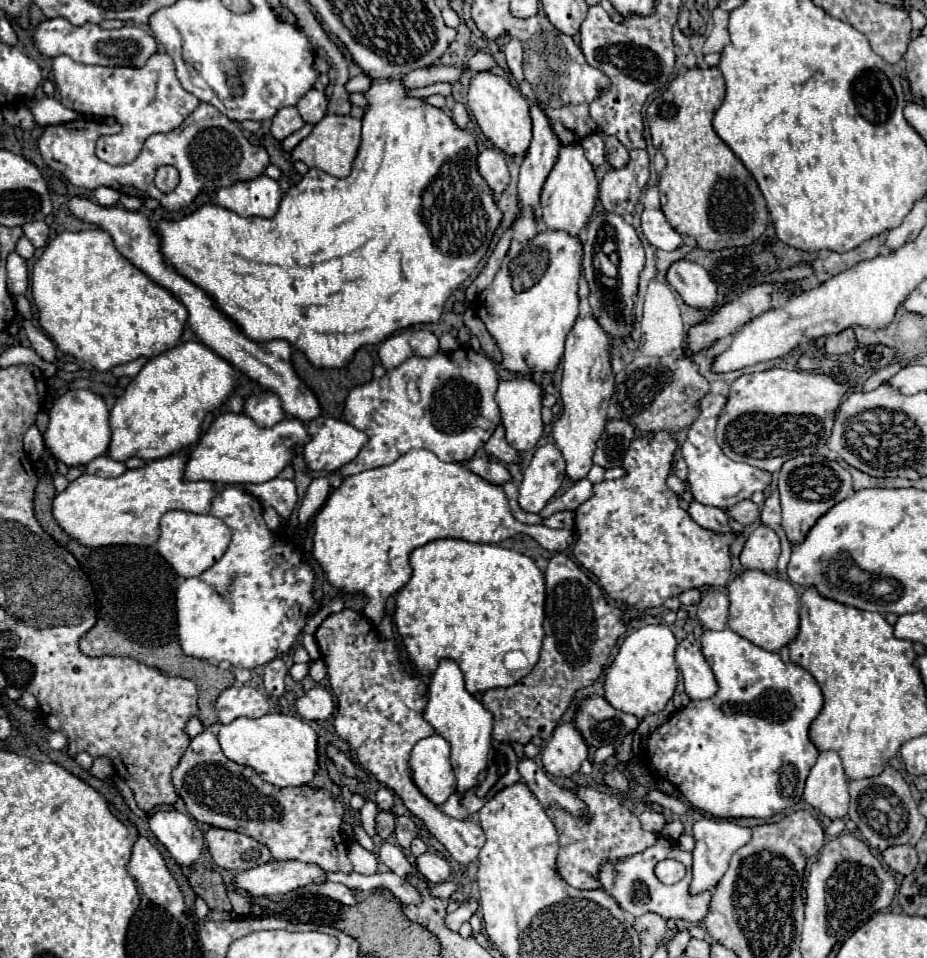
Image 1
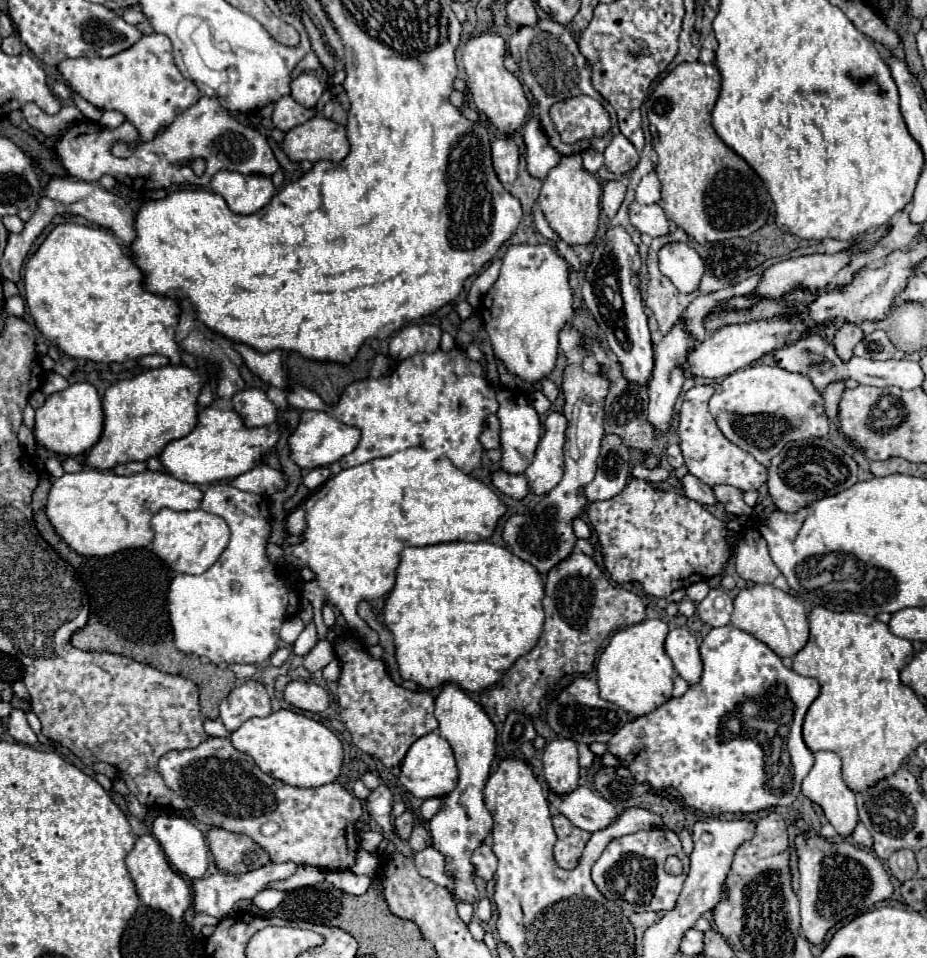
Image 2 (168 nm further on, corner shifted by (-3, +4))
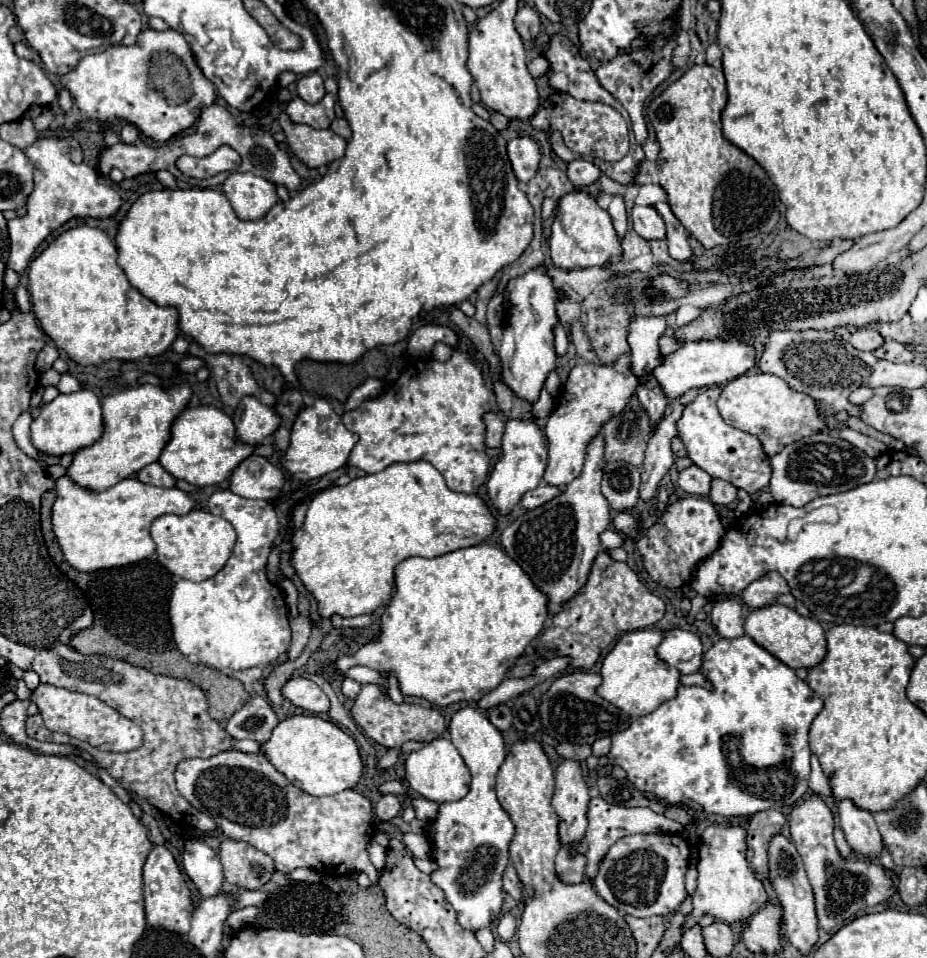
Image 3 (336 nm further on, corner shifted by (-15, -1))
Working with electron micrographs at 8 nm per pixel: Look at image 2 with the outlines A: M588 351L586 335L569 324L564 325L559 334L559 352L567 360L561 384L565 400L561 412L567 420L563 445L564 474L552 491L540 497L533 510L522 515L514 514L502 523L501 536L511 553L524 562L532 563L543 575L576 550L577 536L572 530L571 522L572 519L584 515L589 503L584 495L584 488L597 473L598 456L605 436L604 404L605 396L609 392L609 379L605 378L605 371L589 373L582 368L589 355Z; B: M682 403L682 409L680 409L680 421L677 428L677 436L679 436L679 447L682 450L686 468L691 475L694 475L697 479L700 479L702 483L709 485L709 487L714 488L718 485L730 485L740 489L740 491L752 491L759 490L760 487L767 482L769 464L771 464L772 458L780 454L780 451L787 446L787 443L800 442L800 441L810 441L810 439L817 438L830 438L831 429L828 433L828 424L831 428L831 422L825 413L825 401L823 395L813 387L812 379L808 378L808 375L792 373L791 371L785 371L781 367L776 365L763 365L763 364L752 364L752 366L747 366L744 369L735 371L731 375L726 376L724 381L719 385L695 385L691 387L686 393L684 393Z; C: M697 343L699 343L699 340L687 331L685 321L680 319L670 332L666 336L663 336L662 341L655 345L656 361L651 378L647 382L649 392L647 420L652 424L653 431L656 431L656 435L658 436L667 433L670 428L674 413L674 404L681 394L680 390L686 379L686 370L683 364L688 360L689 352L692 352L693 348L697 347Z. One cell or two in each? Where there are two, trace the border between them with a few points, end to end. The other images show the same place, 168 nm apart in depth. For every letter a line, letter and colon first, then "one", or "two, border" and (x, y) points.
A: one
B: two, border (714, 385), (708, 409), (715, 425), (732, 443), (751, 454), (766, 468)
C: one

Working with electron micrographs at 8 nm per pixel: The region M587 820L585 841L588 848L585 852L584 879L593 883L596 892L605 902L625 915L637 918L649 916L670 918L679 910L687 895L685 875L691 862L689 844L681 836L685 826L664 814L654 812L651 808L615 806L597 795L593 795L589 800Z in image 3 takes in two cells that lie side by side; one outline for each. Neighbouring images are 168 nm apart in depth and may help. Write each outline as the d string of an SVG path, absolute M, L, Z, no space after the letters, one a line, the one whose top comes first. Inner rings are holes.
M593 795L589 800L587 812L588 826L585 832L585 841L588 846L586 864L584 869L584 879L593 883L598 867L608 849L624 836L648 833L676 833L681 835L684 831L682 824L671 820L664 814L658 814L648 807L625 807L609 804L608 801L597 795Z
M676 833L624 836L608 849L600 862L593 885L605 902L637 918L670 918L686 898L685 875L691 858L689 844Z

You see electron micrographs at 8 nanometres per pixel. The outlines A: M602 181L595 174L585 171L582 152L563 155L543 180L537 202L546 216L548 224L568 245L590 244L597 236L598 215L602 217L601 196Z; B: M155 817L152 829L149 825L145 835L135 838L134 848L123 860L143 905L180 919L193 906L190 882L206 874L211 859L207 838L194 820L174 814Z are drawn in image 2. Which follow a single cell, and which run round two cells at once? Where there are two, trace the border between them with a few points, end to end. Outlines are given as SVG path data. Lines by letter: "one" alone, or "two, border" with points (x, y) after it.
A: one
B: two, border (149, 830), (159, 843), (167, 860), (190, 881)

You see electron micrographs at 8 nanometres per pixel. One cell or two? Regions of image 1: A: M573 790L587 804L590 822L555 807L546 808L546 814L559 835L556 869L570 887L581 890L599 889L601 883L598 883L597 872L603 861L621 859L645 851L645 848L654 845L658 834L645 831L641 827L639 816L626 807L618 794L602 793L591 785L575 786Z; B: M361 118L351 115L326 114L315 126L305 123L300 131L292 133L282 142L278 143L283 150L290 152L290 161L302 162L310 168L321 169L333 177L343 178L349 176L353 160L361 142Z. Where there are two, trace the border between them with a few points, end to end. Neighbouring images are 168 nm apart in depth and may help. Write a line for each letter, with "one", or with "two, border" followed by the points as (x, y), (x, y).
A: one
B: two, border (313, 126), (308, 134), (289, 151)

